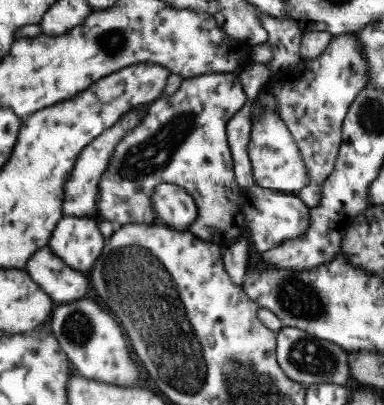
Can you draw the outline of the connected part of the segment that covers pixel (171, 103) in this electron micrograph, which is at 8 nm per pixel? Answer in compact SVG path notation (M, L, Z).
M218 72L205 73L183 79L175 92L161 94L145 106L145 114L134 129L127 131L114 146L109 162L98 182L98 200L96 212L112 224L145 224L155 223L149 197L154 188L161 183L176 184L193 200L197 218L187 228L200 240L225 245L238 240L243 232L243 212L240 189L236 185L230 150L225 138L225 122L245 104L245 93L239 83L238 73Z

